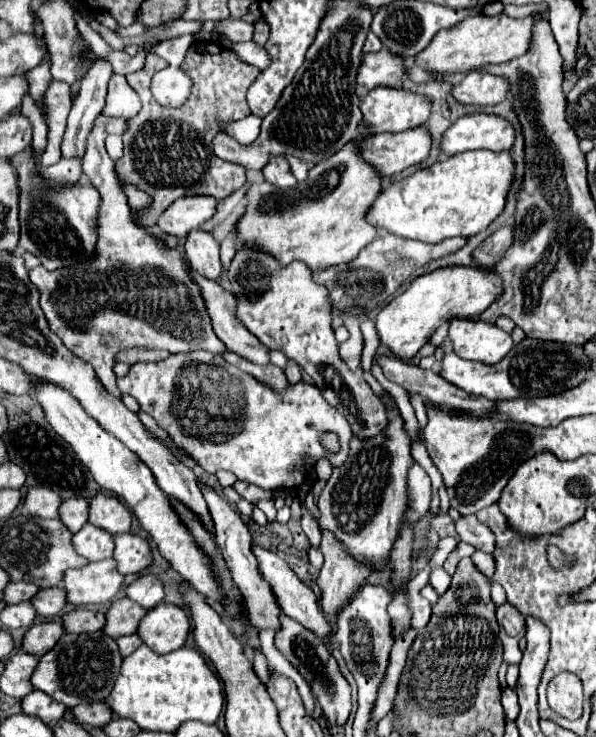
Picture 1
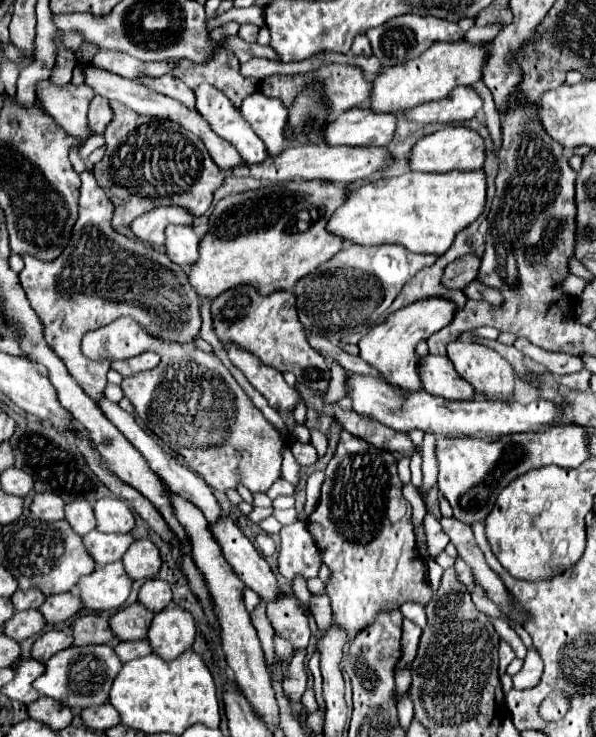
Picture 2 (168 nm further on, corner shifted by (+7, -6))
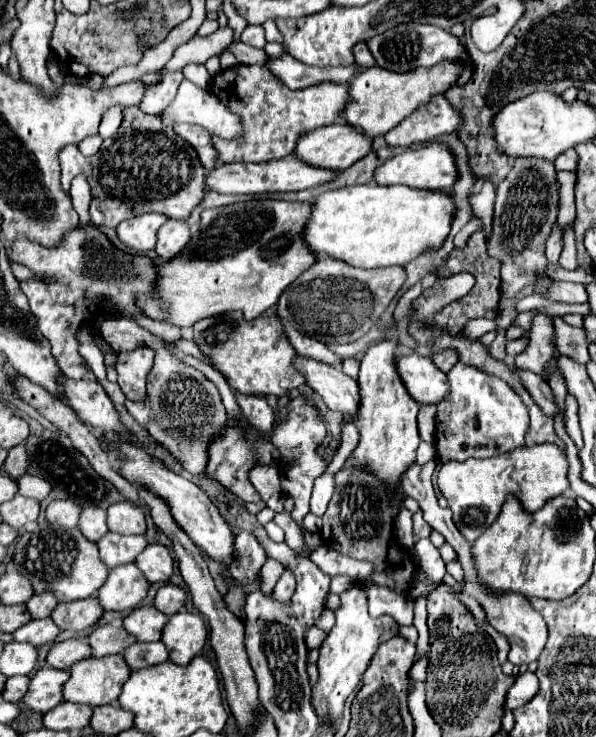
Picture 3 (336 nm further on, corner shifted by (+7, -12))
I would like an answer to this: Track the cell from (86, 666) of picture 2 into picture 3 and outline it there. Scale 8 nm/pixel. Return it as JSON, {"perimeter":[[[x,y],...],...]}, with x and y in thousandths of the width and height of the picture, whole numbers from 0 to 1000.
{"perimeter":[[[205,887],[174,890],[174,893],[144,893],[121,904],[117,923],[107,928],[107,950],[131,953],[131,955],[151,955],[151,958],[168,958],[171,953],[195,955],[205,939],[205,928],[218,920],[218,915],[221,909],[211,901]]]}

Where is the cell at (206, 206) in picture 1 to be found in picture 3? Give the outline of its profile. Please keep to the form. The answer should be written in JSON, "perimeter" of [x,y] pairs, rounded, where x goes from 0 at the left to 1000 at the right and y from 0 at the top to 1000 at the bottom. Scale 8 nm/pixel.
{"perimeter":[[[238,290],[225,293],[218,299],[208,299],[198,304],[195,320],[201,328],[208,328],[215,336],[228,342],[248,342],[258,339],[262,331],[262,315],[282,296],[272,290]]]}

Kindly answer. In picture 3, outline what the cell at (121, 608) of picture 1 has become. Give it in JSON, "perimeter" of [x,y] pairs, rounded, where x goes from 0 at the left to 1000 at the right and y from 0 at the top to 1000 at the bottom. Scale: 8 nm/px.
{"perimeter":[[[238,822],[208,839],[208,852],[215,860],[228,863],[238,871],[258,871],[272,866],[279,844],[282,844],[279,833],[272,833],[258,822]]]}

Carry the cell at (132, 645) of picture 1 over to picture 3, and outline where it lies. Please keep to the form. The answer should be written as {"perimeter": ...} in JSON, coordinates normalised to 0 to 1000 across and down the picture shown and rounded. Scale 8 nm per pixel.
{"perimeter":[[[228,871],[211,885],[208,893],[221,909],[235,909],[255,901],[272,901],[282,896],[282,879],[272,871]]]}

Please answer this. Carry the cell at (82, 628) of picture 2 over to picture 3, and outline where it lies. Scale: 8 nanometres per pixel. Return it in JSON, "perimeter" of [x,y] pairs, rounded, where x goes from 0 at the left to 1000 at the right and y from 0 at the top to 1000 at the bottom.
{"perimeter":[[[188,847],[161,849],[158,858],[148,866],[148,874],[158,882],[158,890],[185,890],[185,887],[205,887],[218,874],[225,874],[228,866],[208,858],[208,852],[191,852]]]}

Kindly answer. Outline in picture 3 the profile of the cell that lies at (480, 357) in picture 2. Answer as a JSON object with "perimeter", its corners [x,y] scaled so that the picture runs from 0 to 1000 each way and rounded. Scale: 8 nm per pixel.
{"perimeter":[[[765,494],[752,505],[752,521],[755,535],[735,548],[732,559],[728,605],[738,627],[826,621],[879,605],[879,592],[889,583],[886,556],[849,518],[782,494]]]}

